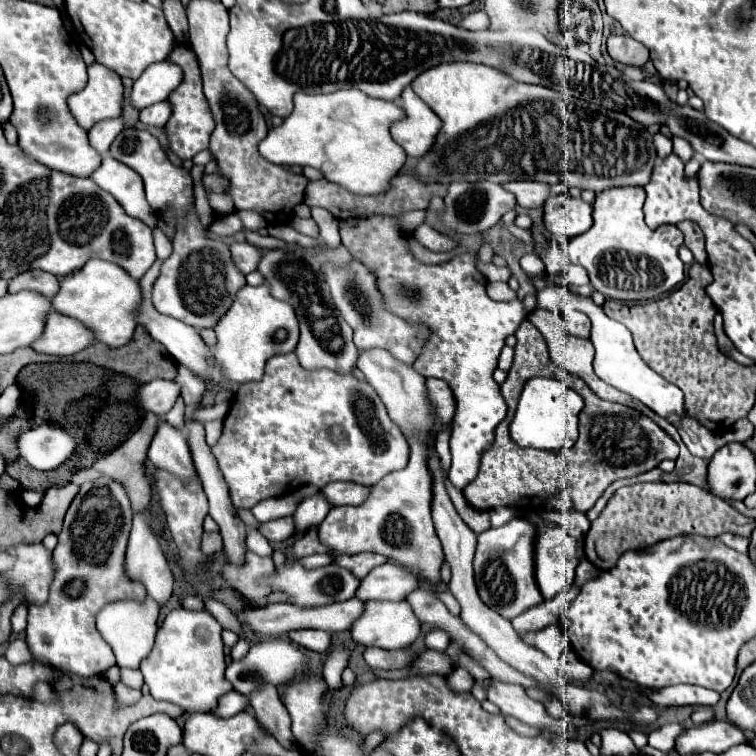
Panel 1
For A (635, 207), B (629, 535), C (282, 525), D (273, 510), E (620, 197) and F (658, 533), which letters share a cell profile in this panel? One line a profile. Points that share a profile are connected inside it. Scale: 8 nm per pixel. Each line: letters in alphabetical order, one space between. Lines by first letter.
A E
B F
C
D

